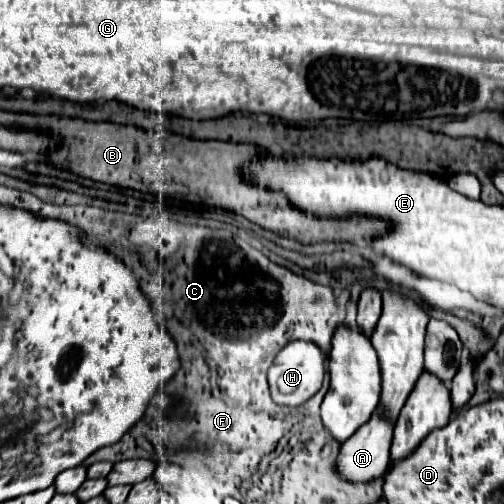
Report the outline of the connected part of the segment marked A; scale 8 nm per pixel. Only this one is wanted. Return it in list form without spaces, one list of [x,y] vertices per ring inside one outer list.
[[[376,410],[372,414],[370,422],[366,422],[354,436],[350,436],[342,444],[342,448],[336,456],[336,474],[340,476],[340,480],[370,482],[376,478],[384,478],[384,474],[388,472],[388,466],[390,466],[390,442],[392,442],[392,424],[388,424]]]

